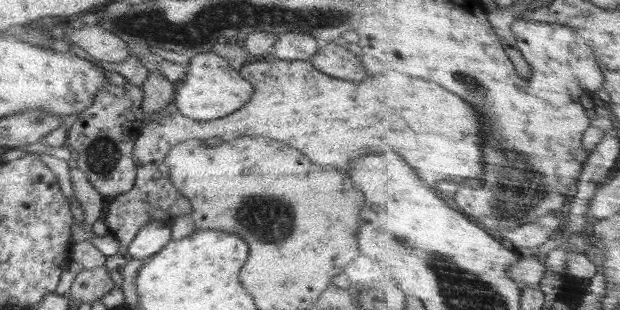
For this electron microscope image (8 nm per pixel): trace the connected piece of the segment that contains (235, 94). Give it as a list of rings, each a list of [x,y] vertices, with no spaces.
[[[213,51],[193,55],[186,65],[186,75],[175,84],[174,104],[178,112],[194,121],[214,121],[245,106],[254,93],[250,81],[241,77],[232,62],[218,57]]]

